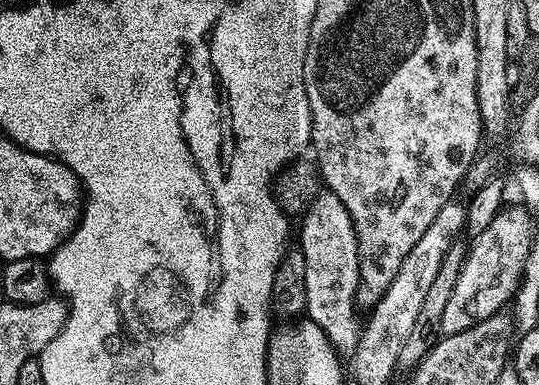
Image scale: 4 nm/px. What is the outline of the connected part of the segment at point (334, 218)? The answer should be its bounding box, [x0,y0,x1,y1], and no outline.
[300,189,360,353]

